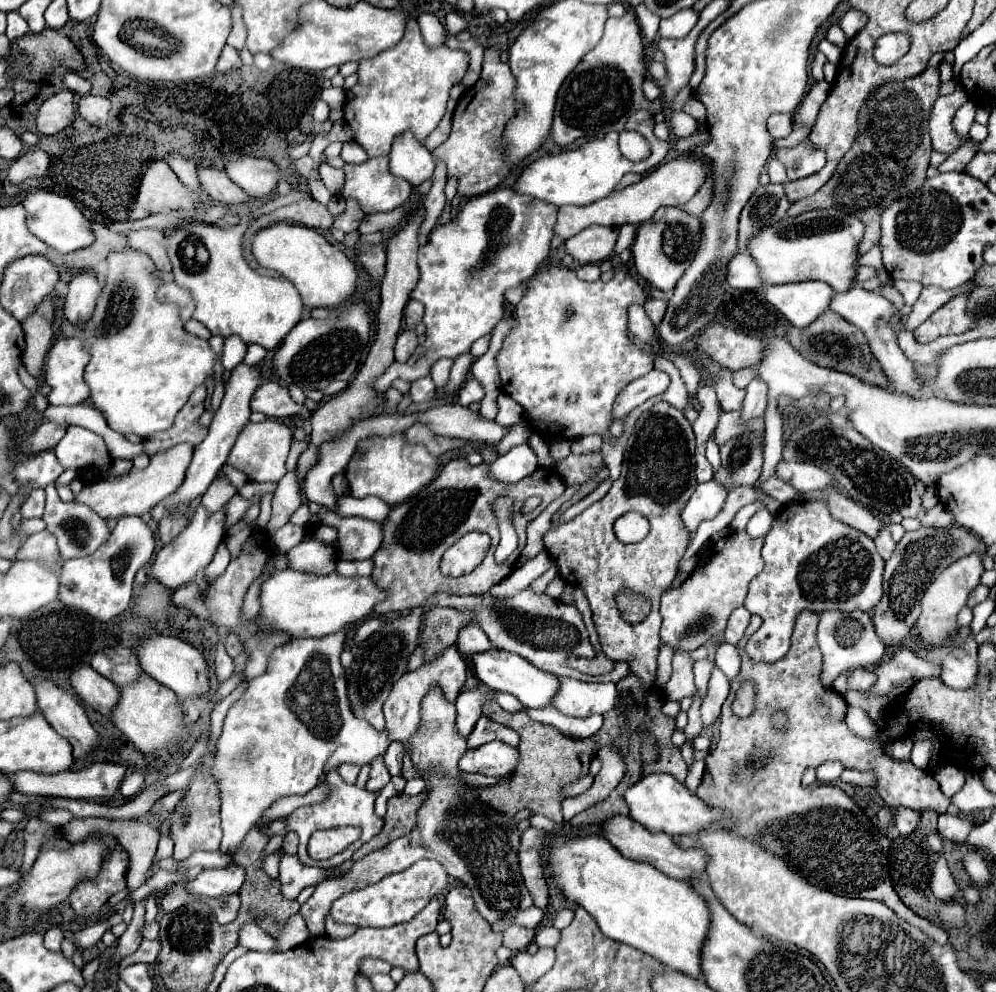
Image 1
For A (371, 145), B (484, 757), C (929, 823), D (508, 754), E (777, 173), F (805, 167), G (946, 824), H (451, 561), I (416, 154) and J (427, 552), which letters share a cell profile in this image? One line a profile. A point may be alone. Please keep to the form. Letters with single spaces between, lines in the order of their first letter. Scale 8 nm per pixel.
A
B D
C
E
F
G
H
I
J

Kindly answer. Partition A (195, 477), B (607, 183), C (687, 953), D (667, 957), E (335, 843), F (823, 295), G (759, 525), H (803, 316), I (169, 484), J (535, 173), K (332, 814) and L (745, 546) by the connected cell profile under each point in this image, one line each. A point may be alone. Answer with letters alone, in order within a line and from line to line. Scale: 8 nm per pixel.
A
B J
C D
E
F H
G
I
K
L

